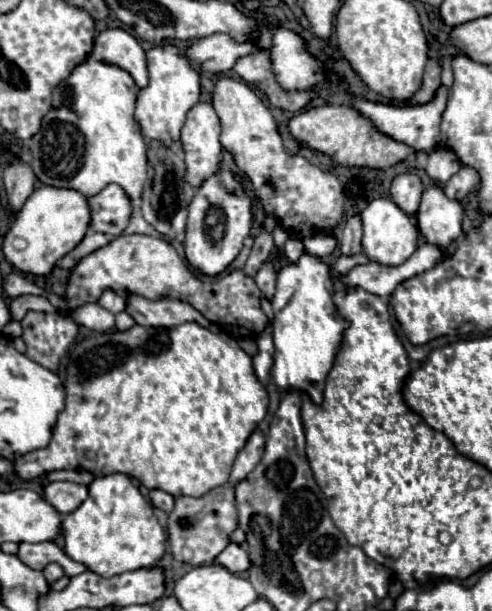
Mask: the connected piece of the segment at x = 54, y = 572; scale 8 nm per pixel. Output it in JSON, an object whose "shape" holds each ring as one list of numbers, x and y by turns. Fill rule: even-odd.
{"shape":[[49,563,49,565,43,569,43,575,45,575,47,583,53,583,53,581,57,581,59,577,63,577,65,571,63,571,63,567,57,565,57,563]]}

